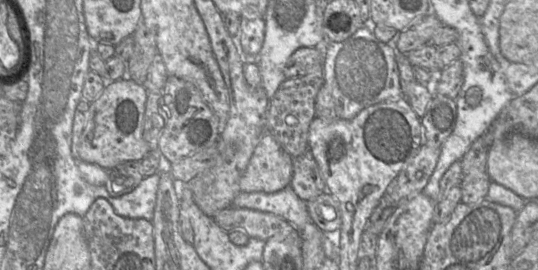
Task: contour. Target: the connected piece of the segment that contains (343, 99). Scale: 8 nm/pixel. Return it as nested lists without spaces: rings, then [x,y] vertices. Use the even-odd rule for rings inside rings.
[[[364,24],[342,42],[328,42],[323,52],[324,85],[330,90],[337,118],[353,119],[361,110],[402,96],[396,50],[393,43],[383,43]]]

